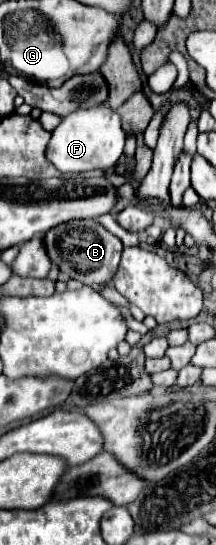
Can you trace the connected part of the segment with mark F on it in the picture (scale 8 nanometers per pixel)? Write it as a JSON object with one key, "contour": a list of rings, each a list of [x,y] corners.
{"contour":[[[99,103],[93,107],[81,107],[63,117],[63,121],[53,131],[45,155],[61,173],[81,173],[91,169],[105,171],[113,169],[119,163],[123,147],[125,147],[125,133],[121,117],[107,103]]]}

